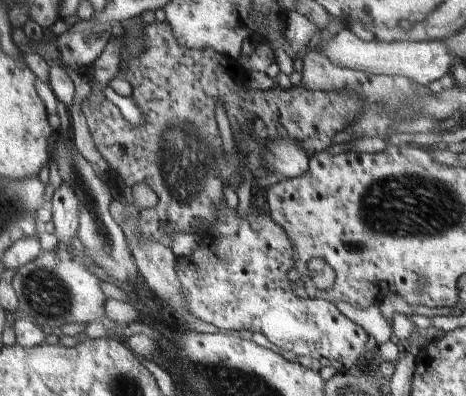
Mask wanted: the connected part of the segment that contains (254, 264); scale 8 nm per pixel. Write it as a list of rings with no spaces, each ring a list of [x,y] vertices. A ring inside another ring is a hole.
[[[227,204],[220,210],[220,218],[214,224],[215,228],[223,235],[223,240],[219,242],[219,268],[215,262],[215,236],[205,232],[201,235],[201,248],[195,250],[187,257],[178,257],[175,261],[175,274],[177,281],[181,281],[182,294],[188,298],[190,311],[201,320],[214,324],[221,330],[228,332],[240,332],[246,335],[261,333],[266,336],[275,346],[281,349],[293,351],[297,356],[311,356],[324,362],[325,365],[335,367],[339,373],[347,370],[347,366],[341,364],[345,358],[349,360],[349,370],[355,364],[355,360],[365,352],[365,342],[367,333],[361,325],[355,321],[345,318],[332,302],[323,299],[312,299],[309,297],[299,298],[291,290],[291,284],[287,280],[287,272],[294,268],[295,253],[292,251],[292,241],[281,225],[277,225],[267,210],[257,209],[254,204],[250,208],[250,215],[241,218],[236,210],[230,209]],[[235,250],[235,268],[229,252]]]

